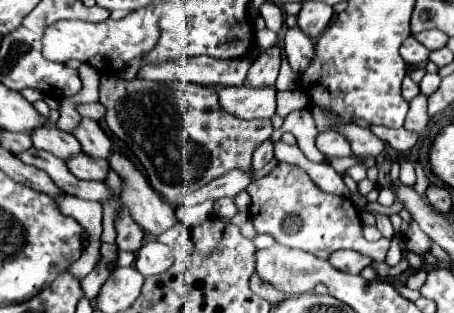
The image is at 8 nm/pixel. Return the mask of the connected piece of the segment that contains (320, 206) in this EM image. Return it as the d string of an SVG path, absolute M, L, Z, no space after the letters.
M277 163L277 167L265 177L255 179L247 187L247 193L251 195L249 217L255 229L259 233L273 235L277 243L285 247L307 251L319 259L329 259L329 255L337 249L355 249L375 261L385 261L389 241L367 243L363 239L363 225L355 205L345 197L321 191L297 165Z

